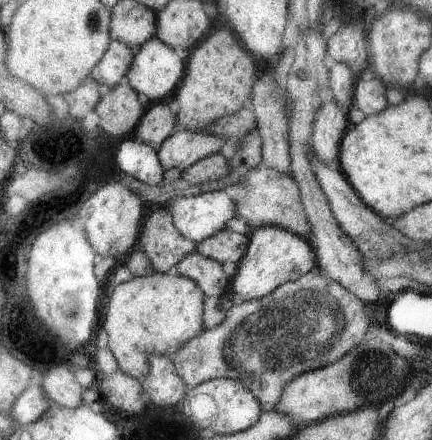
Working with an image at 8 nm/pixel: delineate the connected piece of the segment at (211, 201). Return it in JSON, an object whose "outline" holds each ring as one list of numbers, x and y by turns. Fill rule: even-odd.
{"outline":[[224,190,210,191,187,197,172,197,166,208,172,214,176,230,195,243,202,242,206,238,218,234,220,230,227,228,227,222,236,216,236,204,228,194,224,193]]}

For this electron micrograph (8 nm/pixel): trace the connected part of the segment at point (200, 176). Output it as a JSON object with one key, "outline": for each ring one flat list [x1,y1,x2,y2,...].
{"outline":[[218,152,185,168,181,172,181,178,190,184,202,184,224,178,228,172,230,172,230,160]]}

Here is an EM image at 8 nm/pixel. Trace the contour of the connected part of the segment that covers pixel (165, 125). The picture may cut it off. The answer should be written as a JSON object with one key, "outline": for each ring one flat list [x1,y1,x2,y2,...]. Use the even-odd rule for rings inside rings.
{"outline":[[170,101,150,103,145,109,134,135,156,149,174,132,177,115]]}

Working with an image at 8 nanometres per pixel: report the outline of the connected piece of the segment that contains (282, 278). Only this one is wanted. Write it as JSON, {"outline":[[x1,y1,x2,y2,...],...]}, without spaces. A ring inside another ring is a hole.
{"outline":[[262,226,254,230,244,256,237,262,236,273,229,284,231,294,238,302,262,298,279,286,315,271,316,264,317,256,305,238,280,226]]}

